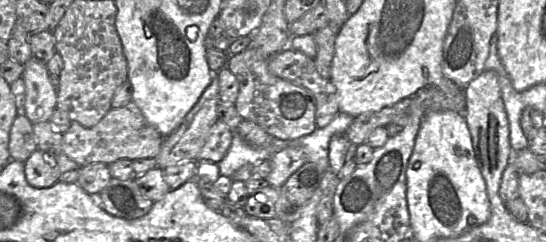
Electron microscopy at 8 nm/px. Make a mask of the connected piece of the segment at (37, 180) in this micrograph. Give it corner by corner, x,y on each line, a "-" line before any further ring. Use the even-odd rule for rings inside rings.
38,148
25,161
25,176
29,184
36,188
53,186
60,178
57,156

